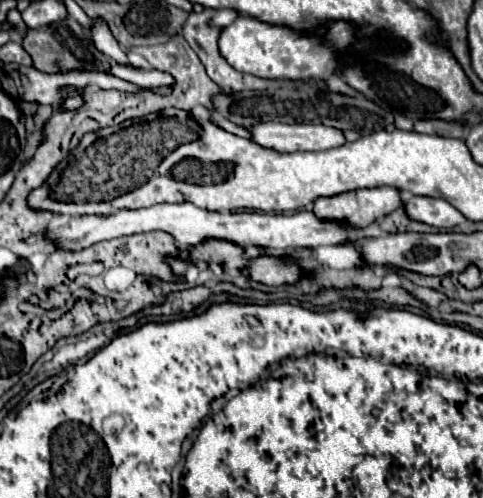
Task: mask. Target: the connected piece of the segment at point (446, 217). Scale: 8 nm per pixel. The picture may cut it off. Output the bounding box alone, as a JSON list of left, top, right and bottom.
[404,197,466,229]

